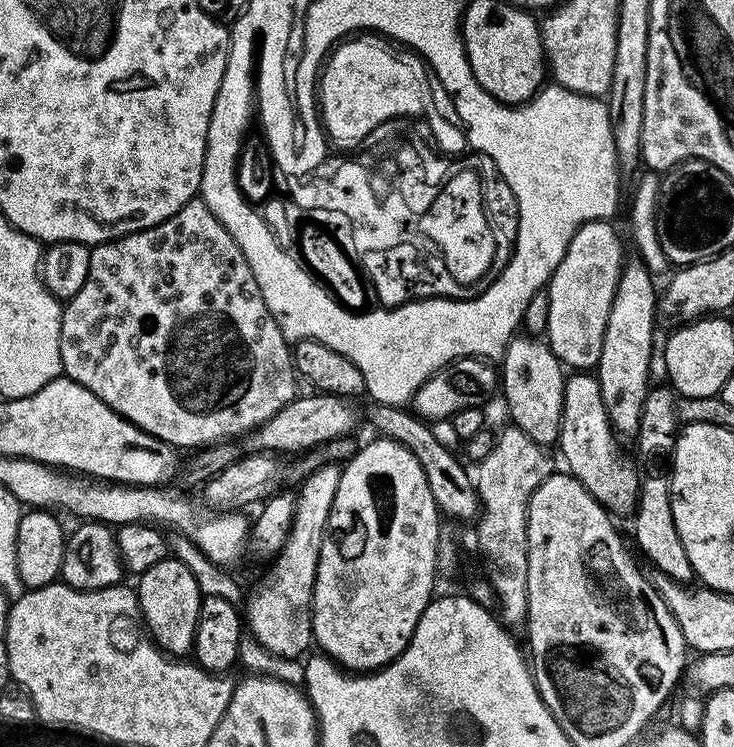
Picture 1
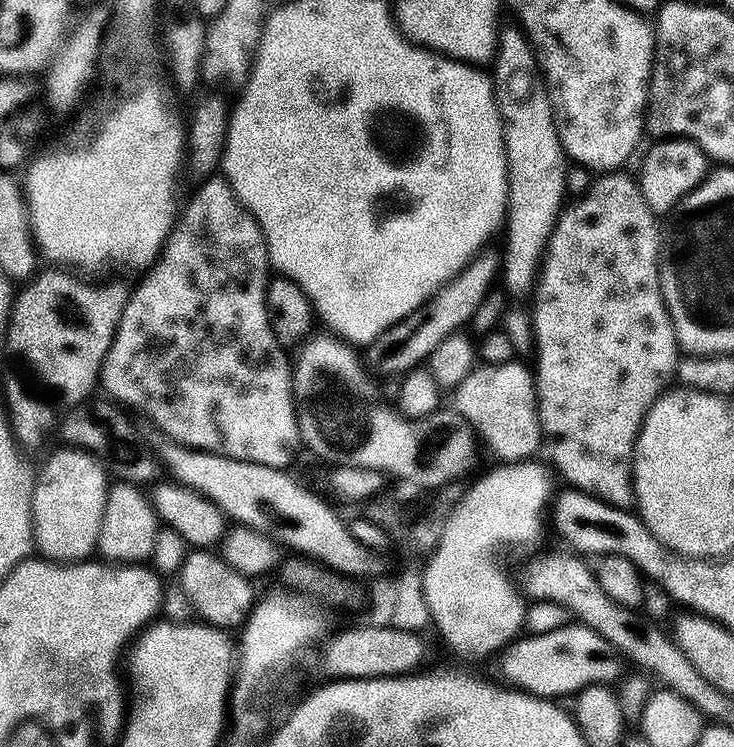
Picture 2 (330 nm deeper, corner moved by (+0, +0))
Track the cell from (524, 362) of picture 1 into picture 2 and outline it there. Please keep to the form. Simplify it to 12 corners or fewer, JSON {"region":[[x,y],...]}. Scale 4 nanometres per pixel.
{"region":[[496,43],[508,154],[502,280],[538,283],[570,161],[532,43]]}

